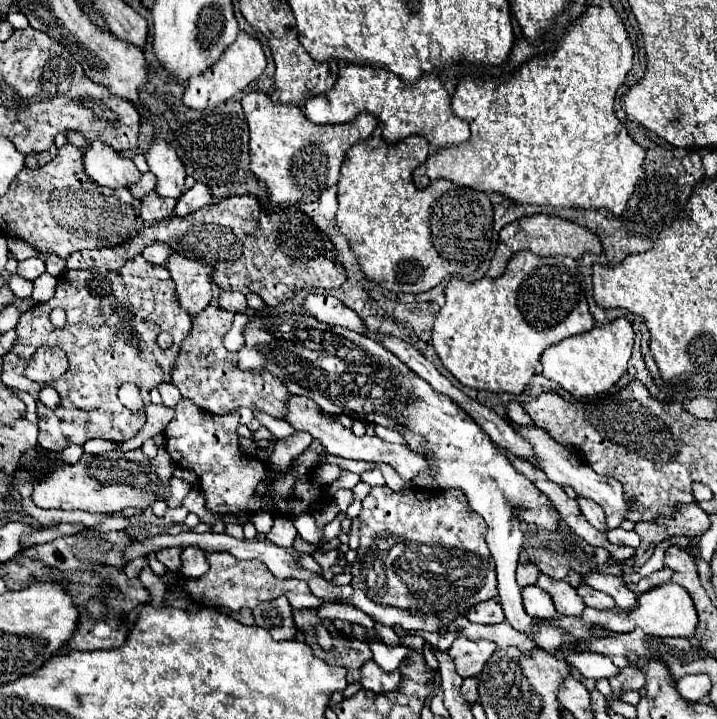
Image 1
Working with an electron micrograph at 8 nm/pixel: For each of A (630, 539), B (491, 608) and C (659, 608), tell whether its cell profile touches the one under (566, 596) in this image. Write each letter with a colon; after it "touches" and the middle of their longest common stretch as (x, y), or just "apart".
A: apart
B: apart
C: touches (573, 615)

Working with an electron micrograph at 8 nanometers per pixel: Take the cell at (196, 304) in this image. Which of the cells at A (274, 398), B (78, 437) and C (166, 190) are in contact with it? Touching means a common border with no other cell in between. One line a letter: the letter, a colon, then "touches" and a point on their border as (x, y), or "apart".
A: touches (201, 311)
B: touches (176, 292)
C: apart

